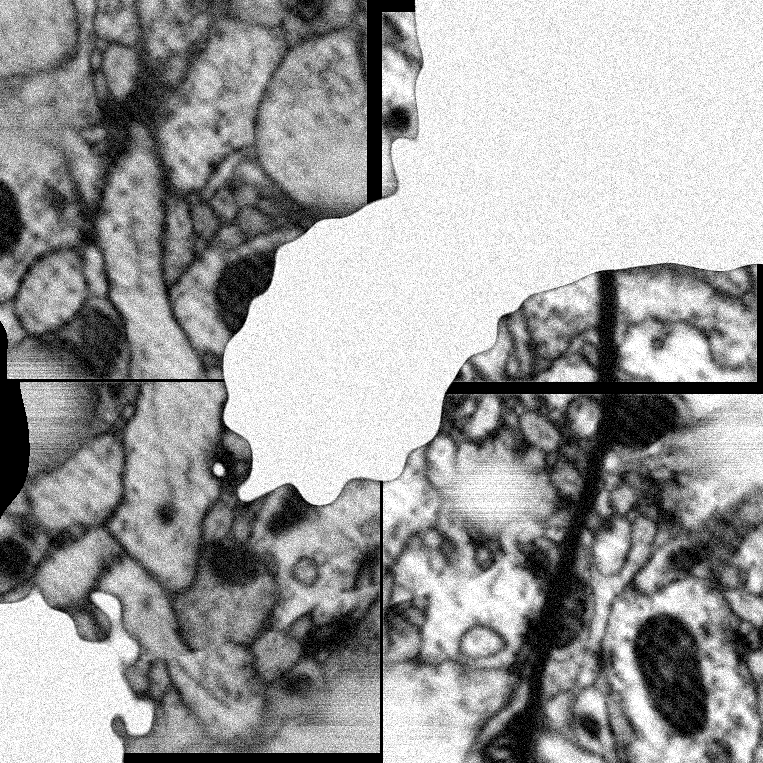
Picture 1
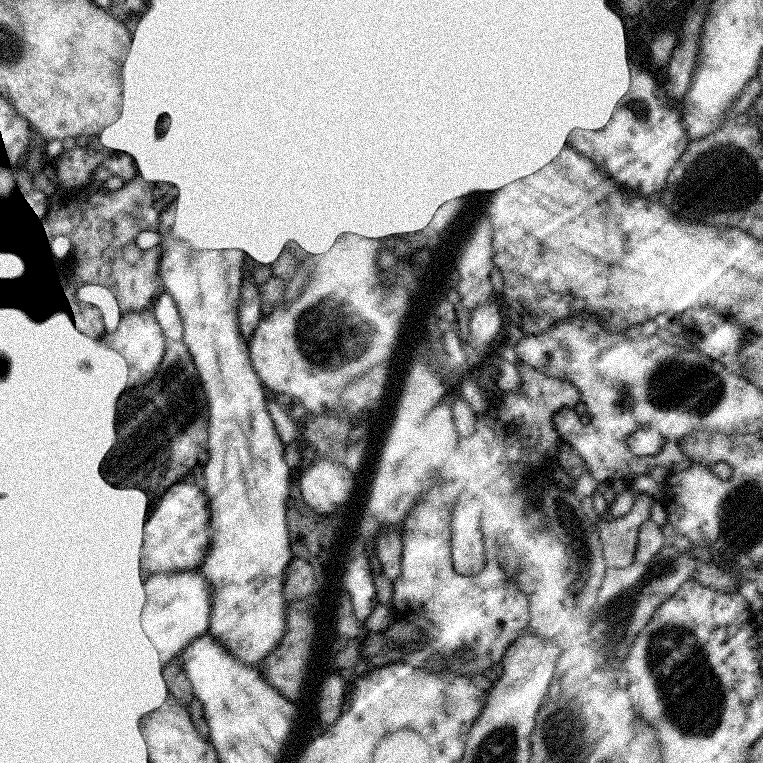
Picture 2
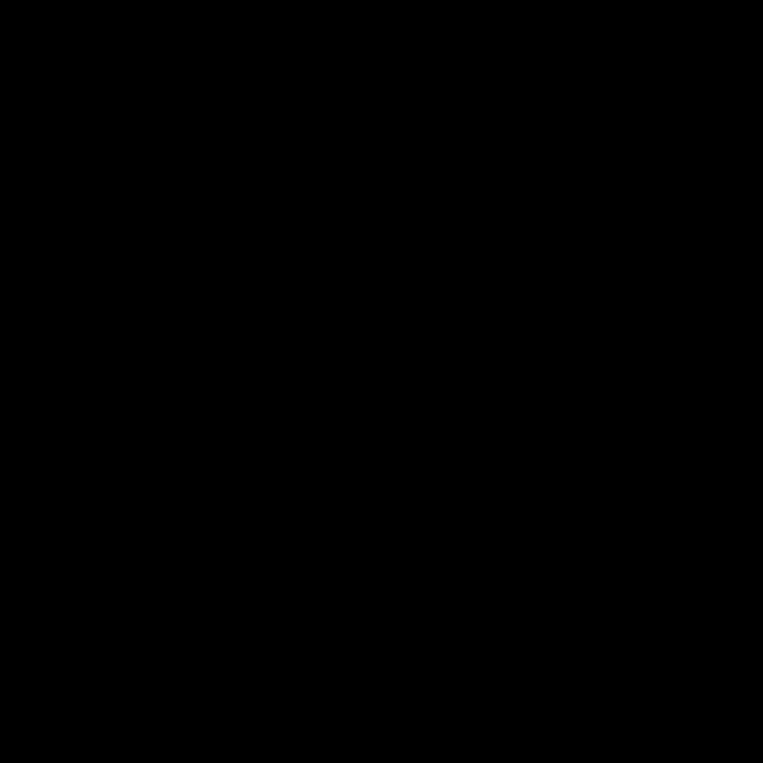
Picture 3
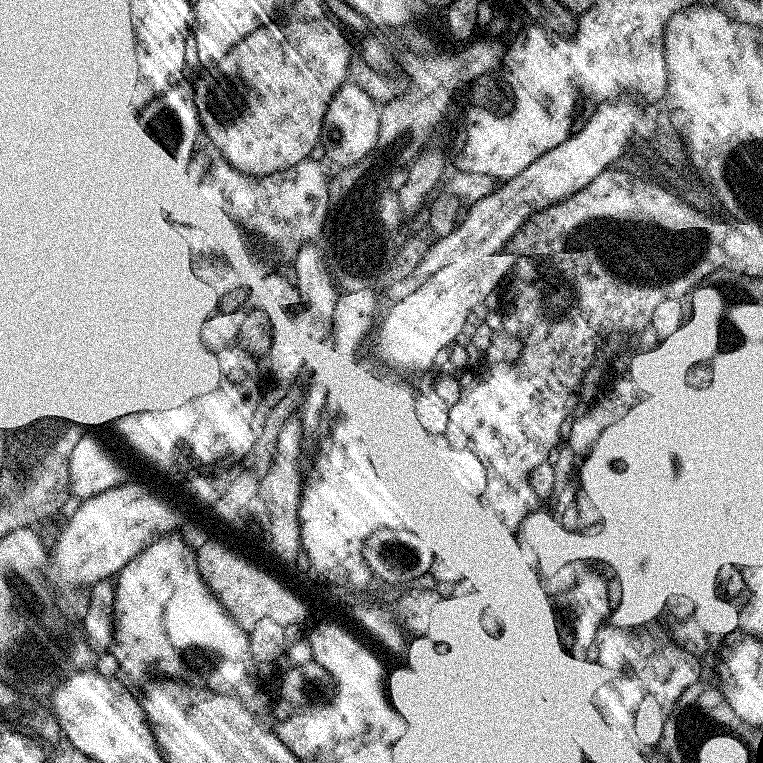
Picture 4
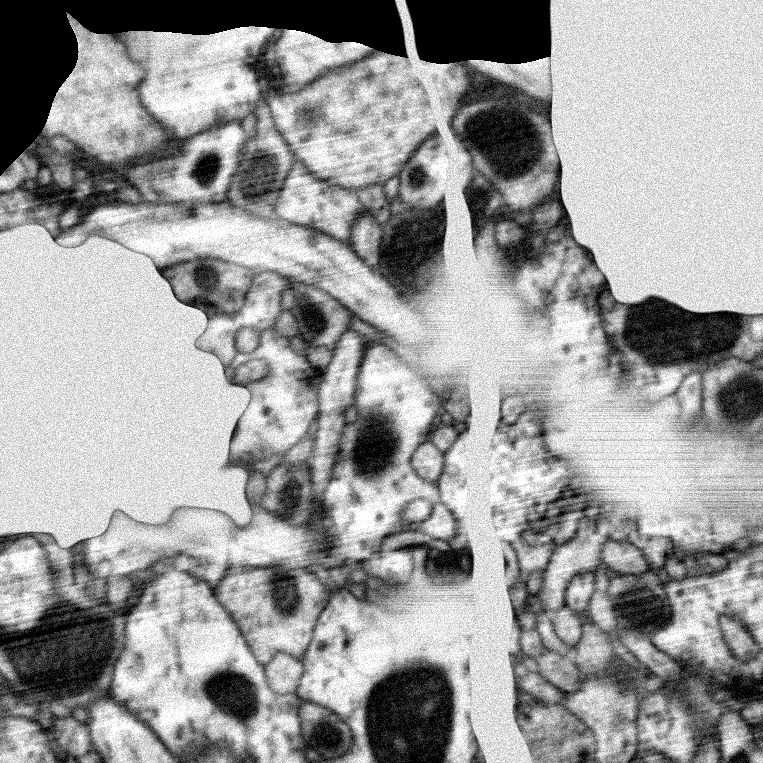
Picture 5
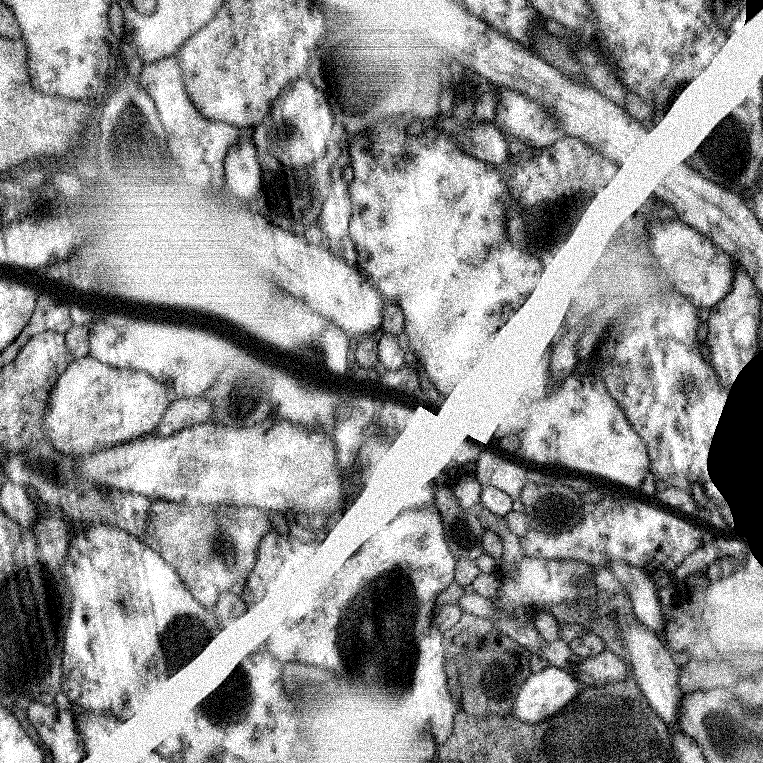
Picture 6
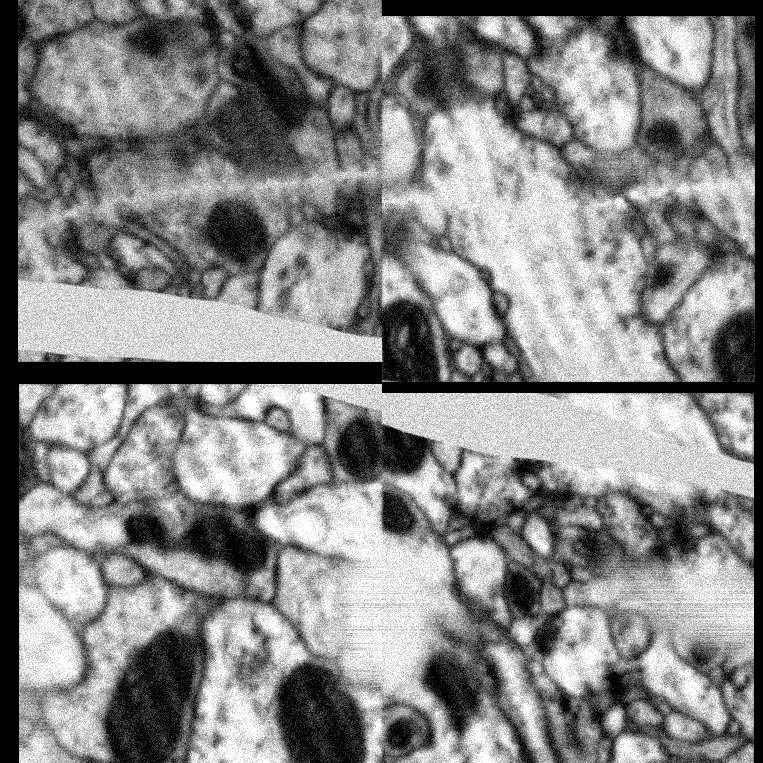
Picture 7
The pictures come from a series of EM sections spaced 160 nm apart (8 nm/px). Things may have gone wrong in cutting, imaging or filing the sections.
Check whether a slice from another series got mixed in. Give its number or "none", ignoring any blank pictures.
none

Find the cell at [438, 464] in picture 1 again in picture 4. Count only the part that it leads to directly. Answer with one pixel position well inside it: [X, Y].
[432, 411]

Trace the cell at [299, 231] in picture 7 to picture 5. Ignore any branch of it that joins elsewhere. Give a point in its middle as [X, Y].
[273, 415]

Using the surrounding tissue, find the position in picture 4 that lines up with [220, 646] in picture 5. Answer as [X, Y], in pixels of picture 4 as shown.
[209, 618]

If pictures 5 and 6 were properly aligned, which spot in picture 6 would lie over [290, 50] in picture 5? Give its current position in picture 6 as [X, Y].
[142, 5]

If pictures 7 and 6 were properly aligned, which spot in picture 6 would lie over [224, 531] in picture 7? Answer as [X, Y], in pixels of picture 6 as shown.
[101, 470]

